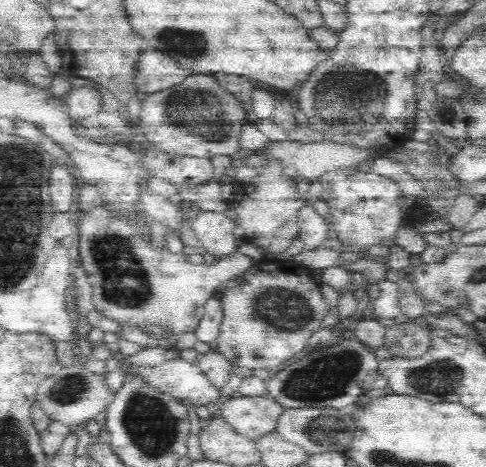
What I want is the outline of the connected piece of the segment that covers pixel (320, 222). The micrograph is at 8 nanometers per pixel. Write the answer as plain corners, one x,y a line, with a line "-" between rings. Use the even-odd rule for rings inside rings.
306,204
298,214
300,238
304,242
305,250
312,250
323,246
322,242
328,238
331,229
330,218
323,215
312,204

